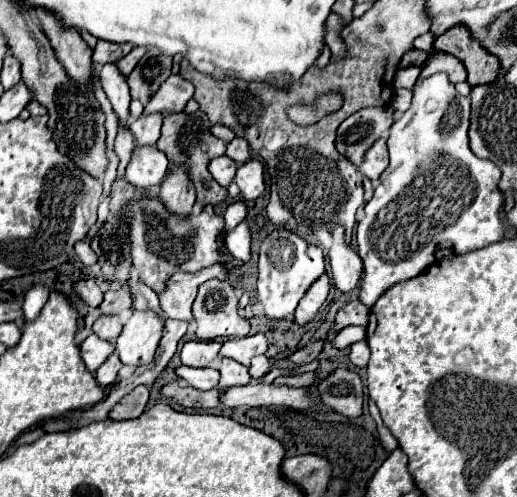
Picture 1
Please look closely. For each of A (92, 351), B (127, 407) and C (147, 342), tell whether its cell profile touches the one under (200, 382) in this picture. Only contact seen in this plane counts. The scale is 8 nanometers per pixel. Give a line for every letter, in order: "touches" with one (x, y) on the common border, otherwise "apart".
A: apart
B: apart
C: apart

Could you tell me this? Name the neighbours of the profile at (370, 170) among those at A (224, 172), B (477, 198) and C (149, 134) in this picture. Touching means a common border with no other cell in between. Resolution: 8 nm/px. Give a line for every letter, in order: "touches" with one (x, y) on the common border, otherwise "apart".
A: apart
B: touches (387, 159)
C: apart

